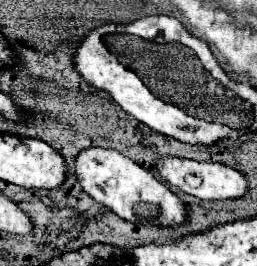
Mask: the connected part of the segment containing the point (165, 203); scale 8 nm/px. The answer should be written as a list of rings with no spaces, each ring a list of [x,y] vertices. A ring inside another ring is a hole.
[[[88,147],[76,155],[76,177],[80,187],[98,203],[112,209],[118,217],[128,221],[138,221],[136,207],[142,203],[156,205],[164,217],[166,225],[178,225],[186,219],[186,207],[184,203],[166,187],[162,185],[152,173],[148,173],[144,167],[134,163],[132,159],[120,155],[114,149],[104,147]]]

